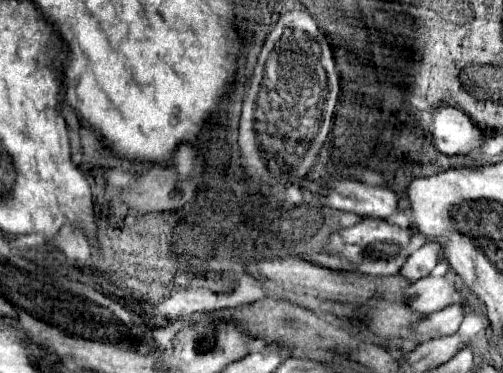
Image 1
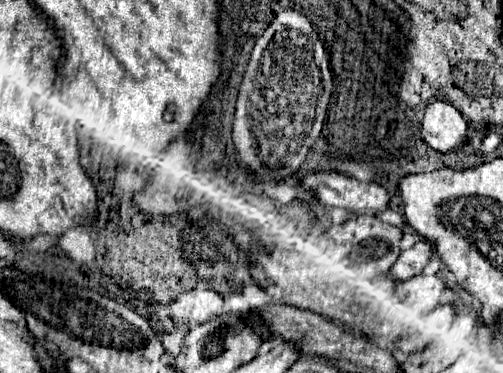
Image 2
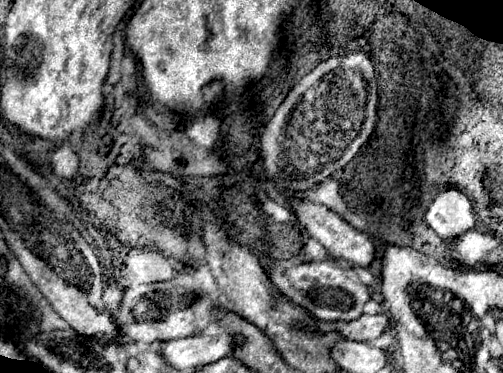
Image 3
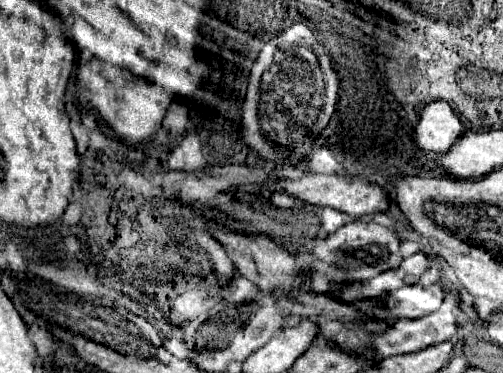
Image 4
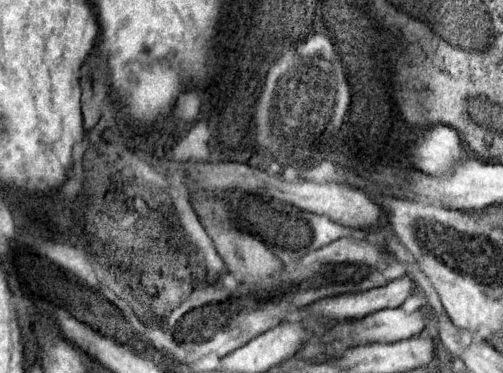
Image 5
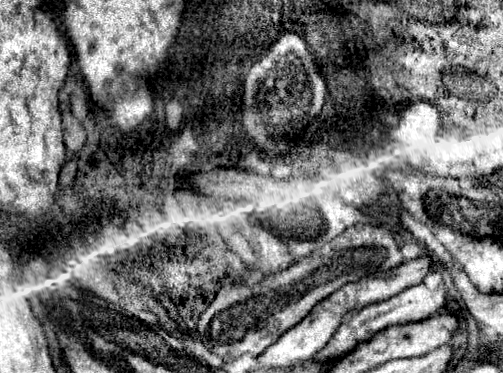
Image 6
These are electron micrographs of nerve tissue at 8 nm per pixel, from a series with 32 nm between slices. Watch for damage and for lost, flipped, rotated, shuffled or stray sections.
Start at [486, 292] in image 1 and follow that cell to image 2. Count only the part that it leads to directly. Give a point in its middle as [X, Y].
[471, 216]

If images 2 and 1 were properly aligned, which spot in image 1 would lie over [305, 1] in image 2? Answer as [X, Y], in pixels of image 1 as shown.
[311, 4]

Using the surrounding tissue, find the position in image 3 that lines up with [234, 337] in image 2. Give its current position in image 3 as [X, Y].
[169, 311]

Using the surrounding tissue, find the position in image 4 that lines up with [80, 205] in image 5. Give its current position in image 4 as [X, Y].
[84, 229]

